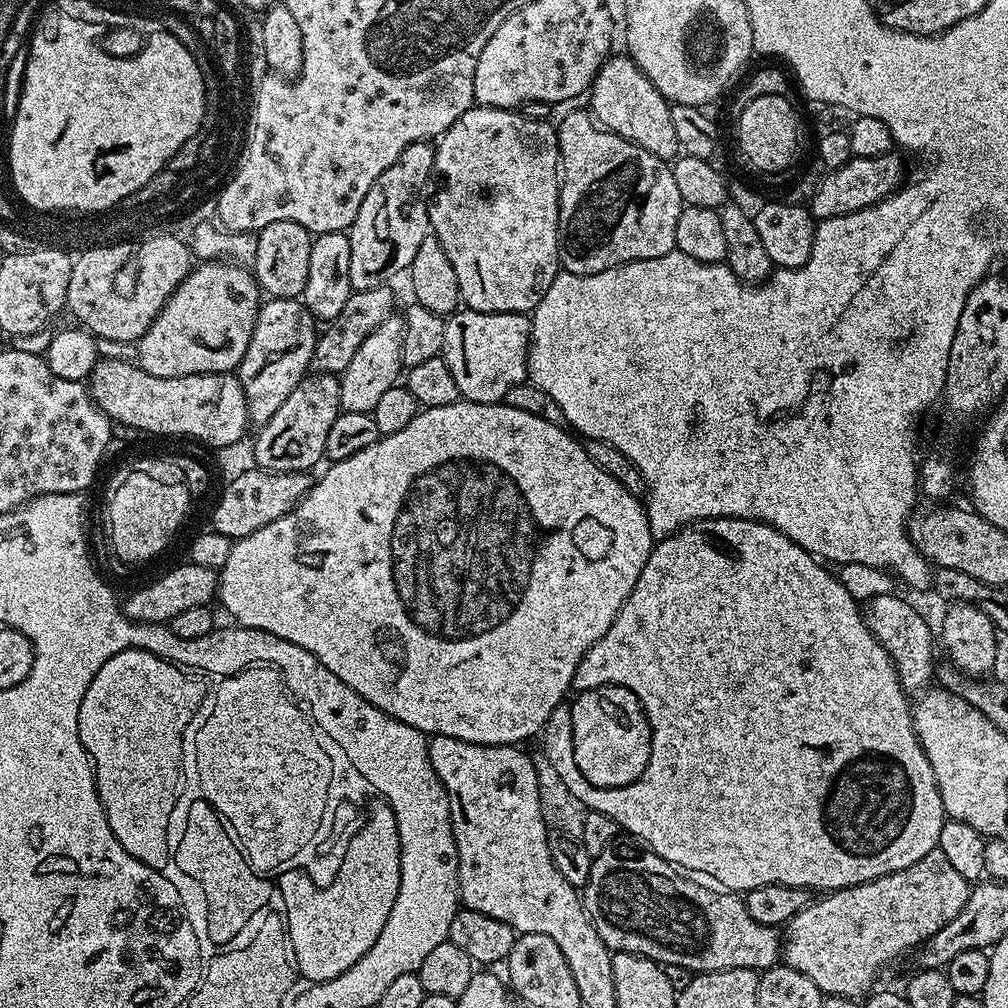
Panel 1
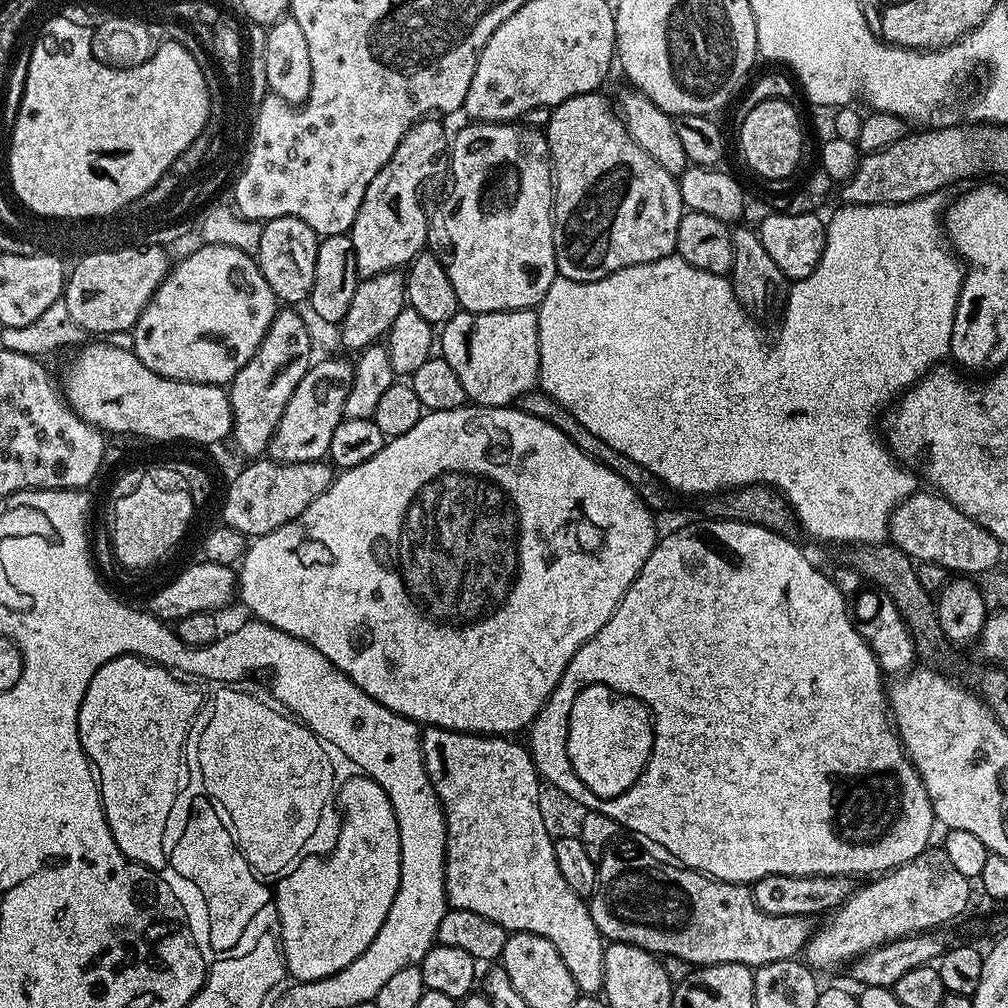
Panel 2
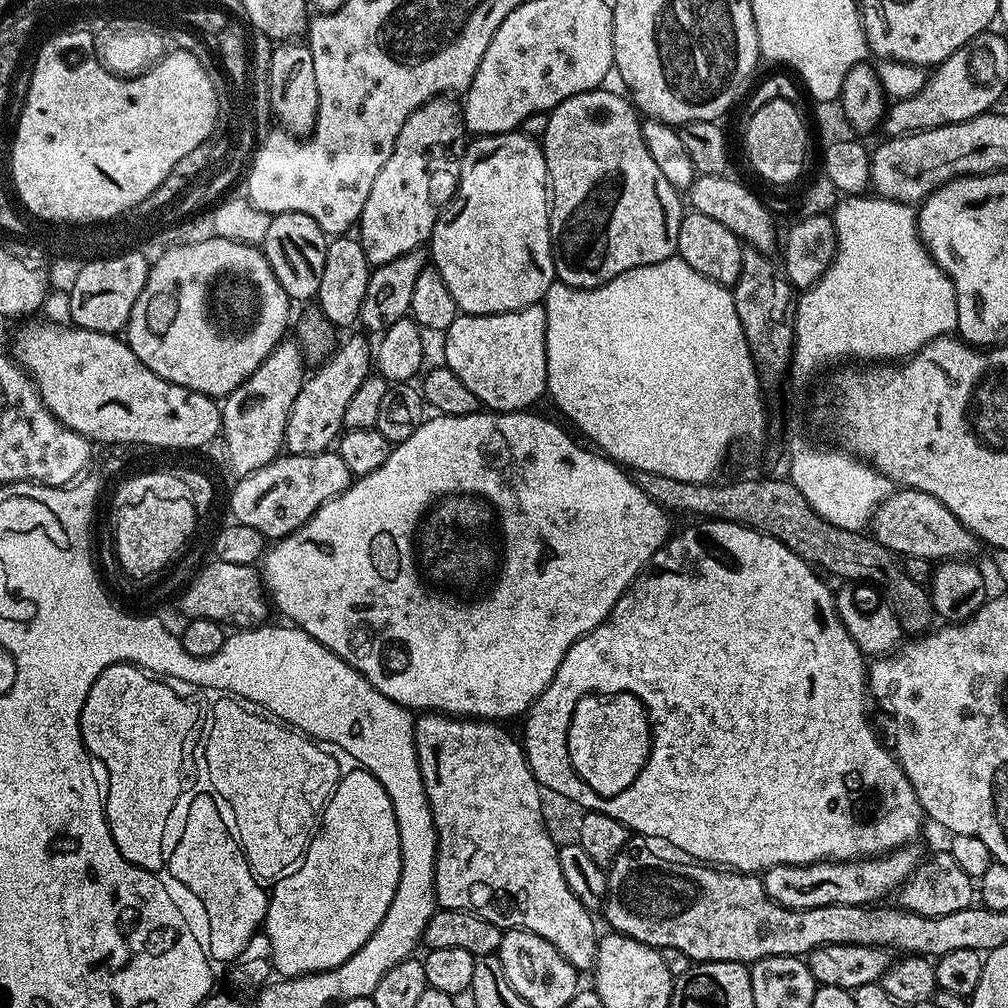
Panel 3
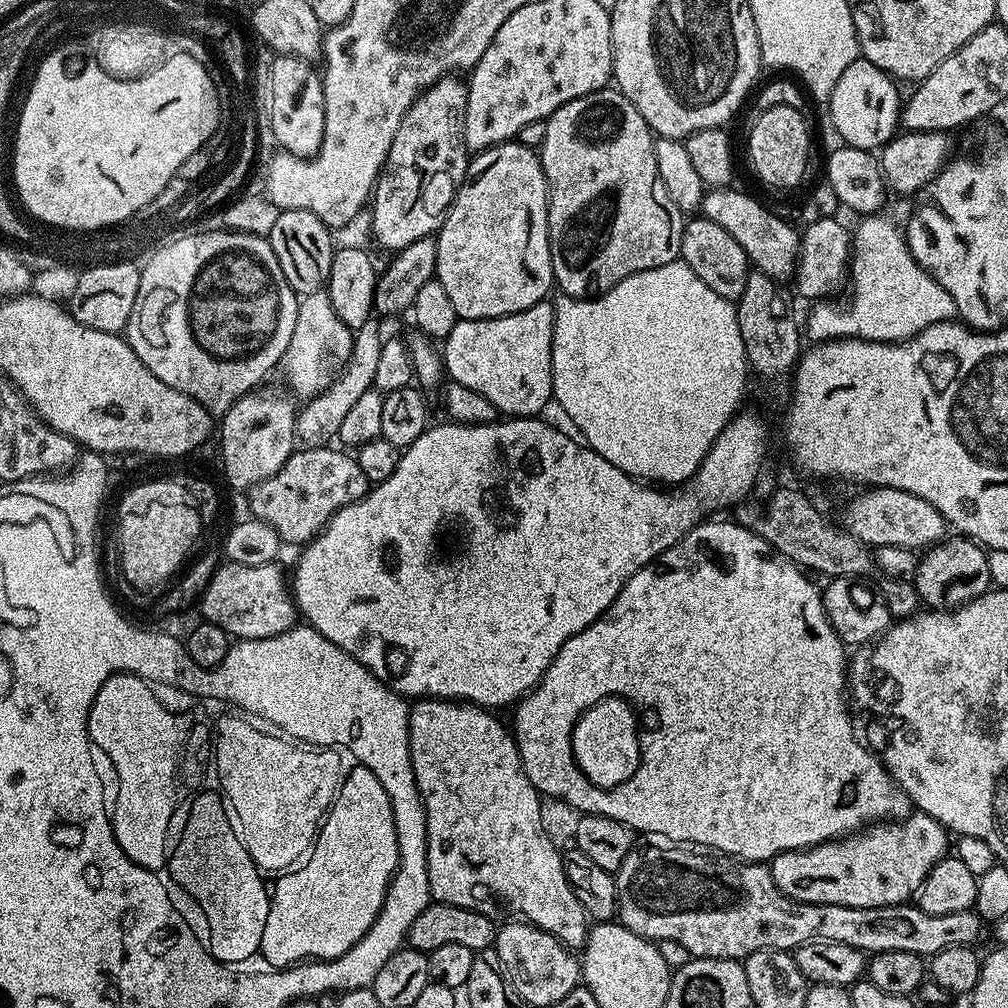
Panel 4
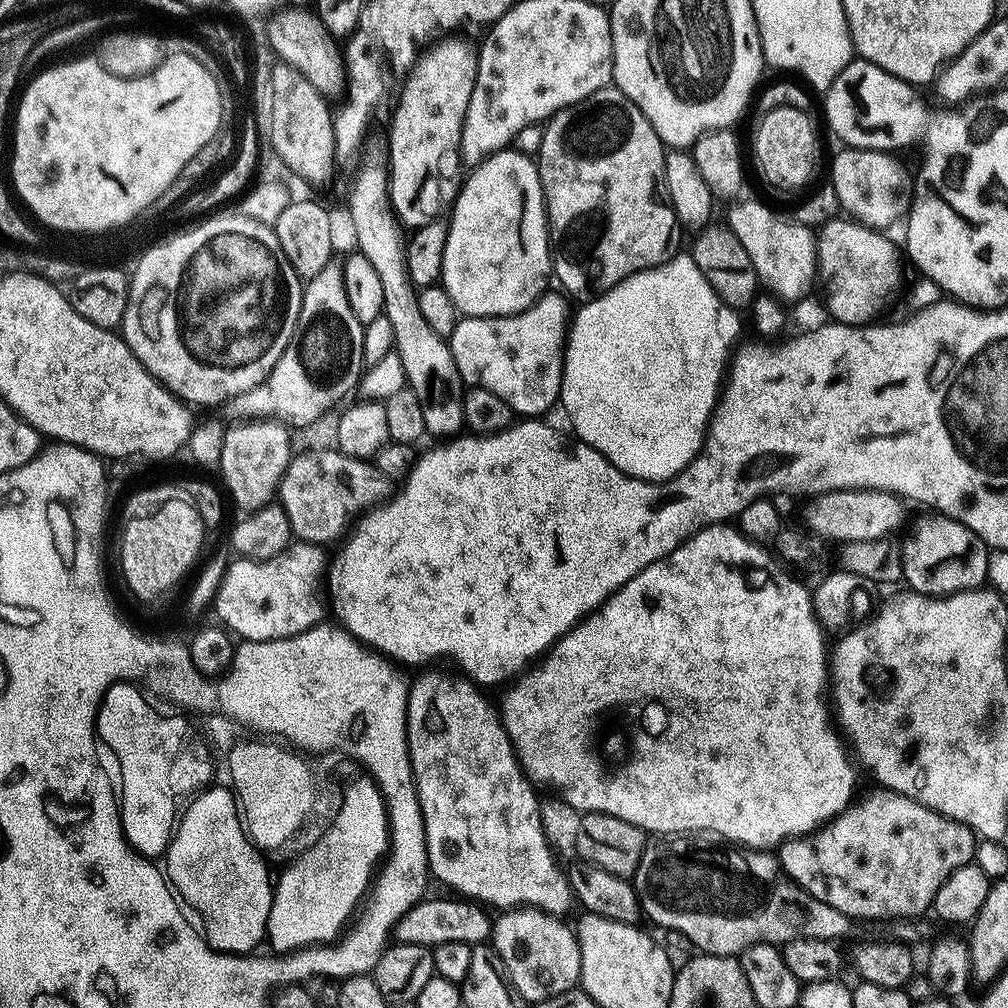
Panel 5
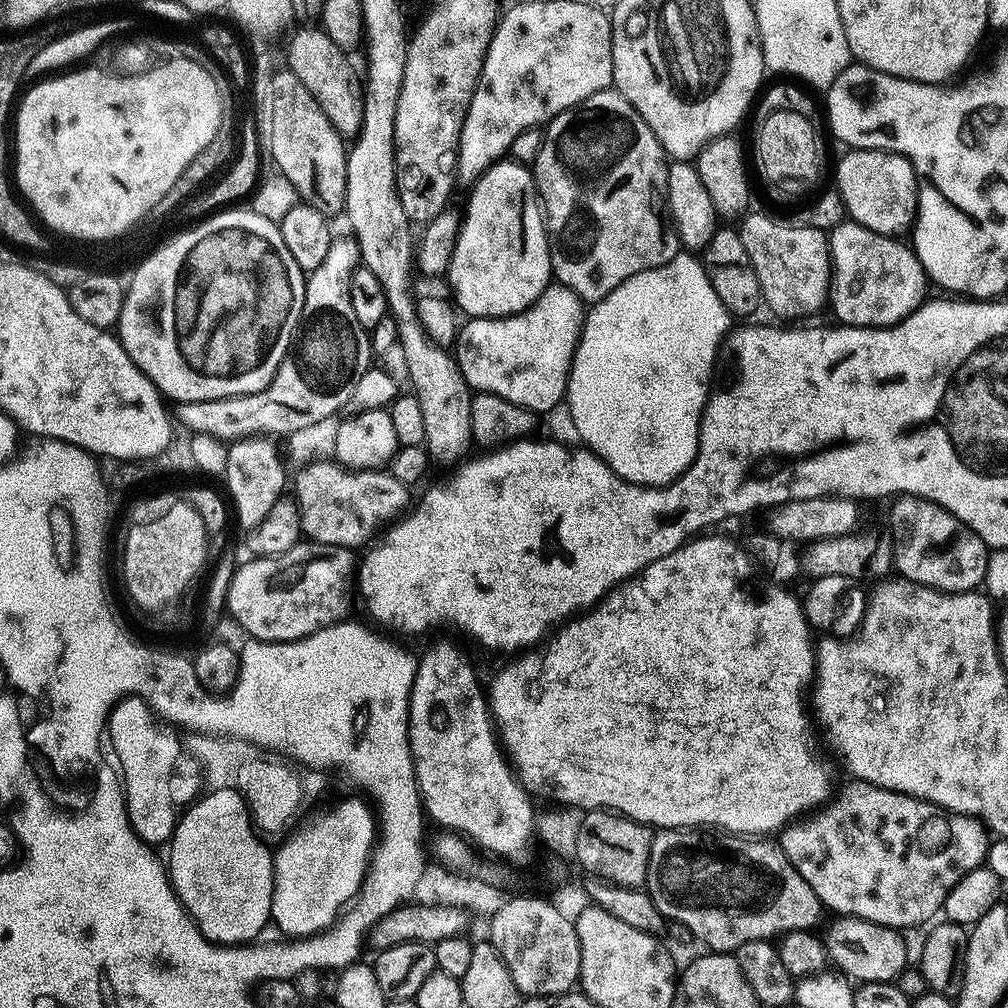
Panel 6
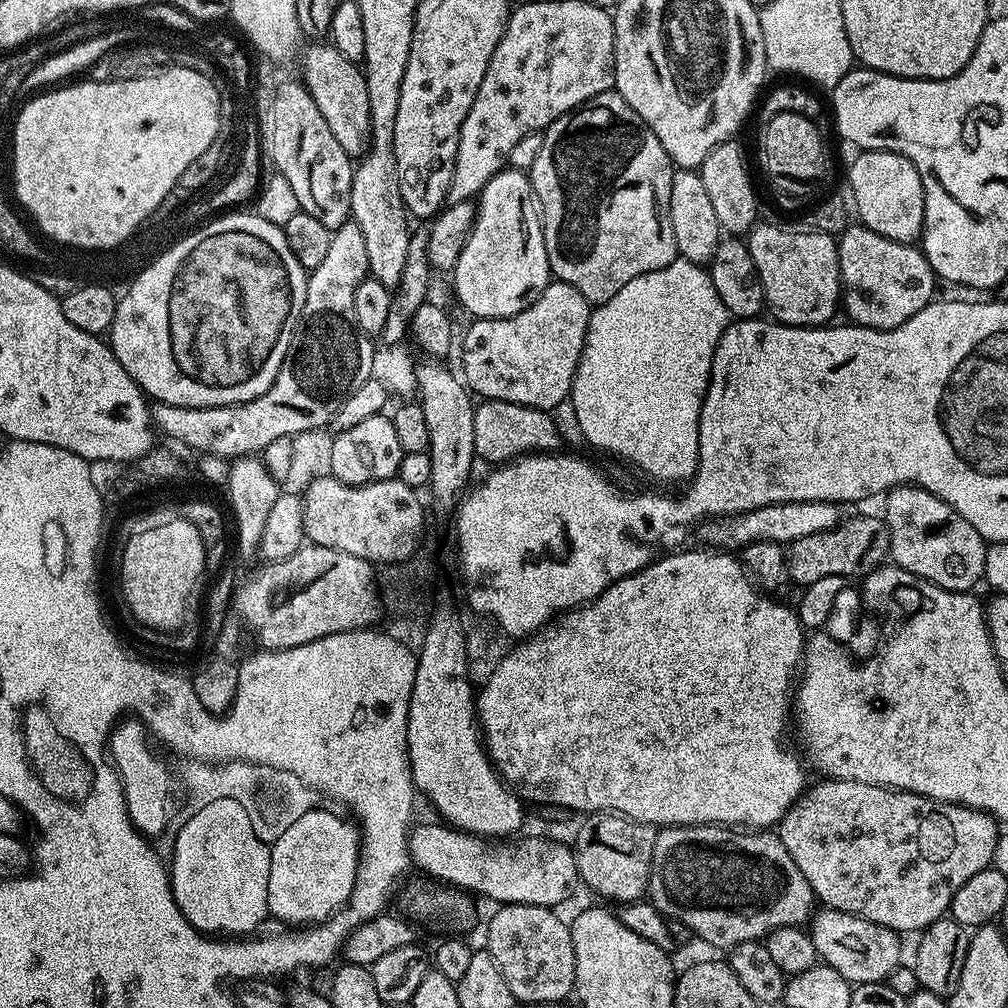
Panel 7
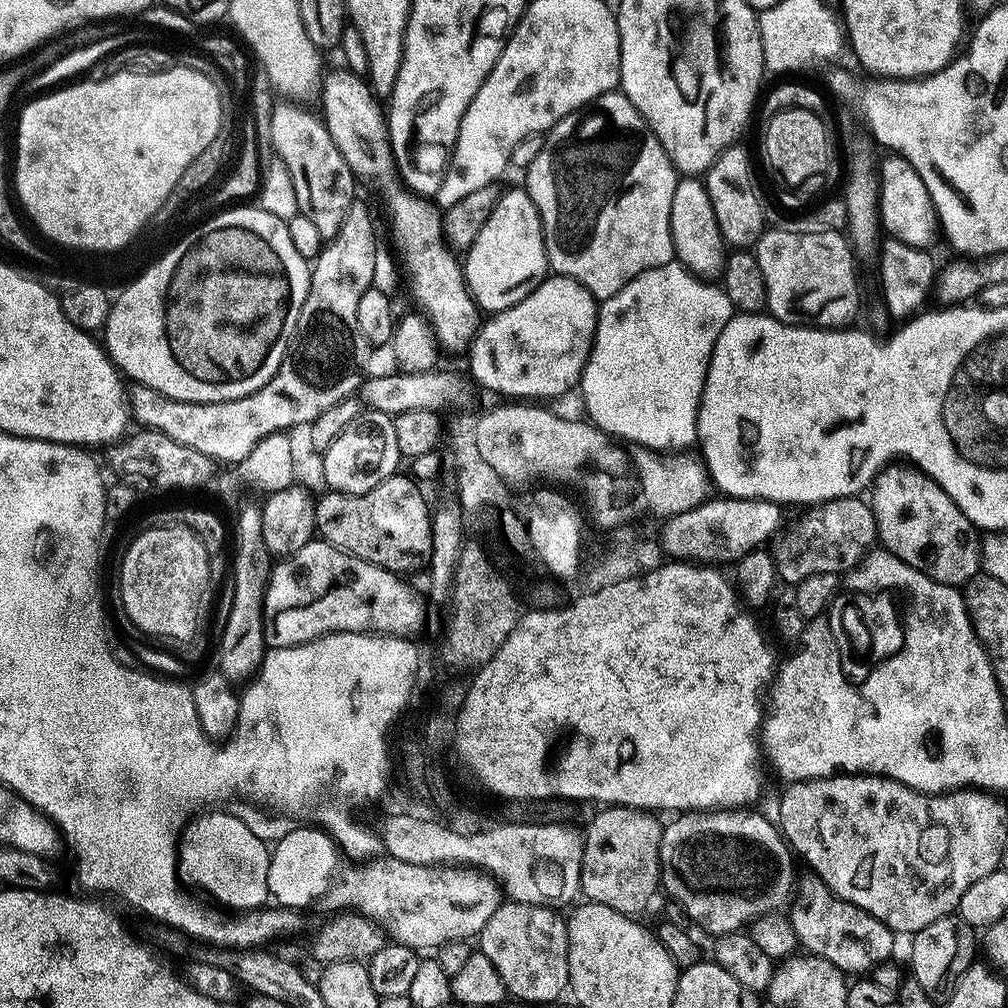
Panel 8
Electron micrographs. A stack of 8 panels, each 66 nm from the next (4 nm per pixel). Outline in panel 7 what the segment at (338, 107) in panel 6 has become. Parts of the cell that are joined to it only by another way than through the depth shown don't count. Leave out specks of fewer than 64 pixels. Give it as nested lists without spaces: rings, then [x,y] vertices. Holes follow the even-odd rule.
[[[331,42],[309,44],[312,45],[309,48],[307,45],[302,52],[302,60],[304,56],[305,62],[308,63],[304,68],[302,83],[314,98],[322,118],[326,118],[326,126],[330,126],[334,138],[338,138],[338,146],[342,146],[342,150],[349,156],[359,157],[369,143],[372,130],[370,102],[363,71],[360,71],[353,61],[345,58],[335,44]]]

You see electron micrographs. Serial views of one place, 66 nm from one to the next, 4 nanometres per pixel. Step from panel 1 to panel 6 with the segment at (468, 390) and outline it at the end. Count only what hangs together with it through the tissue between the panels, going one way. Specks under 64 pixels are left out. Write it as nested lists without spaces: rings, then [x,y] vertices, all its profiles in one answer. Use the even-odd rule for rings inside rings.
[[[549,283],[544,293],[525,312],[515,316],[481,316],[467,321],[460,329],[454,345],[454,359],[469,388],[489,392],[506,402],[526,408],[533,414],[548,412],[565,399],[568,390],[568,372],[572,369],[572,355],[584,326],[585,305],[565,284]]]

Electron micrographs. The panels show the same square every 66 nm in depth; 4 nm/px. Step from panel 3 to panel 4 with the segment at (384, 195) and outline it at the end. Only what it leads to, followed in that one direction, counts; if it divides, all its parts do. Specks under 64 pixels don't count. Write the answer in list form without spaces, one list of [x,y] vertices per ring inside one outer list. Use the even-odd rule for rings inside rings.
[[[449,74],[447,76],[443,76],[438,82],[434,82],[430,85],[425,92],[421,92],[419,98],[410,106],[410,110],[405,114],[402,118],[402,122],[398,126],[398,130],[394,134],[394,142],[390,146],[390,150],[388,151],[388,160],[384,163],[383,169],[380,174],[380,179],[376,181],[376,187],[374,189],[374,199],[370,204],[370,212],[372,208],[372,232],[376,235],[376,240],[381,244],[384,248],[392,248],[391,250],[399,250],[405,248],[406,246],[410,246],[410,242],[418,242],[418,238],[426,238],[427,236],[431,236],[433,234],[439,233],[440,225],[444,222],[444,217],[449,208],[452,206],[452,200],[456,196],[457,187],[464,181],[464,176],[468,172],[468,162],[470,159],[470,153],[468,151],[468,147],[466,146],[466,142],[464,141],[464,123],[466,122],[466,102],[468,101],[468,86],[467,83],[463,79],[461,79],[459,75]]]

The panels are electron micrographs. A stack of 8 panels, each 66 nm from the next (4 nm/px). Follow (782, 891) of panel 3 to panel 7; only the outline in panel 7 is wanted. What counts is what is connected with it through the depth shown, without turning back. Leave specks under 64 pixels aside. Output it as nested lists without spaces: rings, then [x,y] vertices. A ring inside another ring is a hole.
[[[828,778],[823,782],[825,784],[820,784],[817,788],[809,787],[788,809],[778,825],[778,835],[783,851],[790,858],[794,858],[798,870],[811,885],[815,897],[818,900],[820,898],[822,900],[820,902],[829,907],[840,908],[844,912],[856,912],[870,922],[878,922],[882,926],[894,929],[898,934],[905,934],[904,932],[916,934],[929,928],[935,920],[941,919],[951,909],[954,894],[958,894],[960,887],[970,882],[974,874],[991,865],[992,855],[996,849],[998,824],[987,812],[979,808],[969,808],[966,804],[950,804],[943,800],[931,800],[929,796],[920,796],[917,792],[902,792],[899,788],[885,788],[883,784],[867,784],[857,780],[835,778]]]

